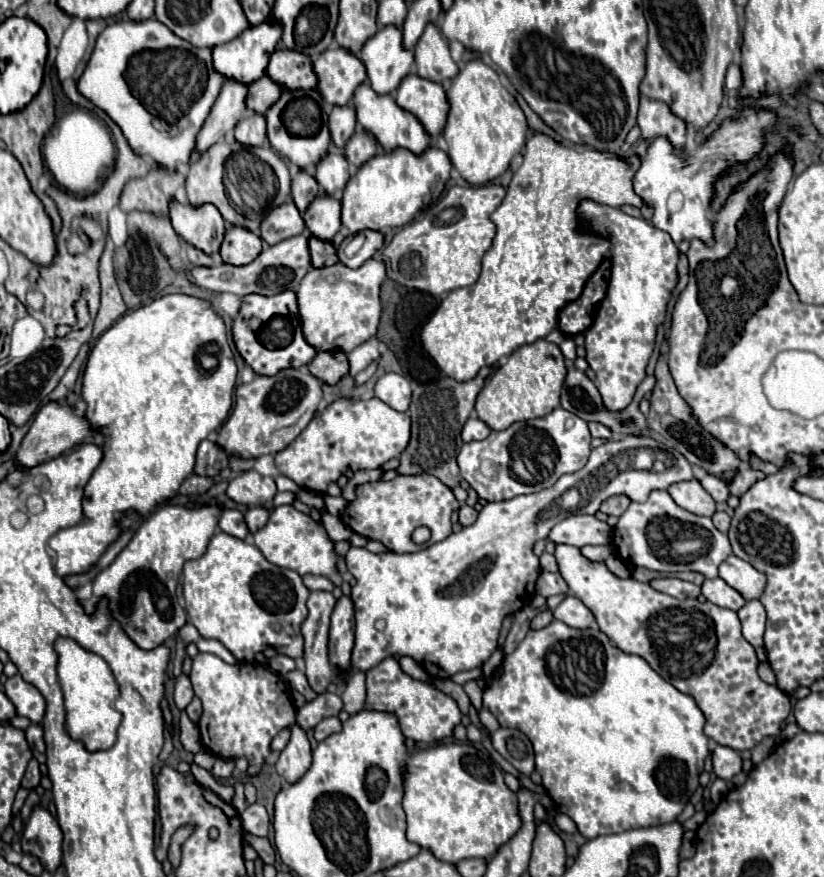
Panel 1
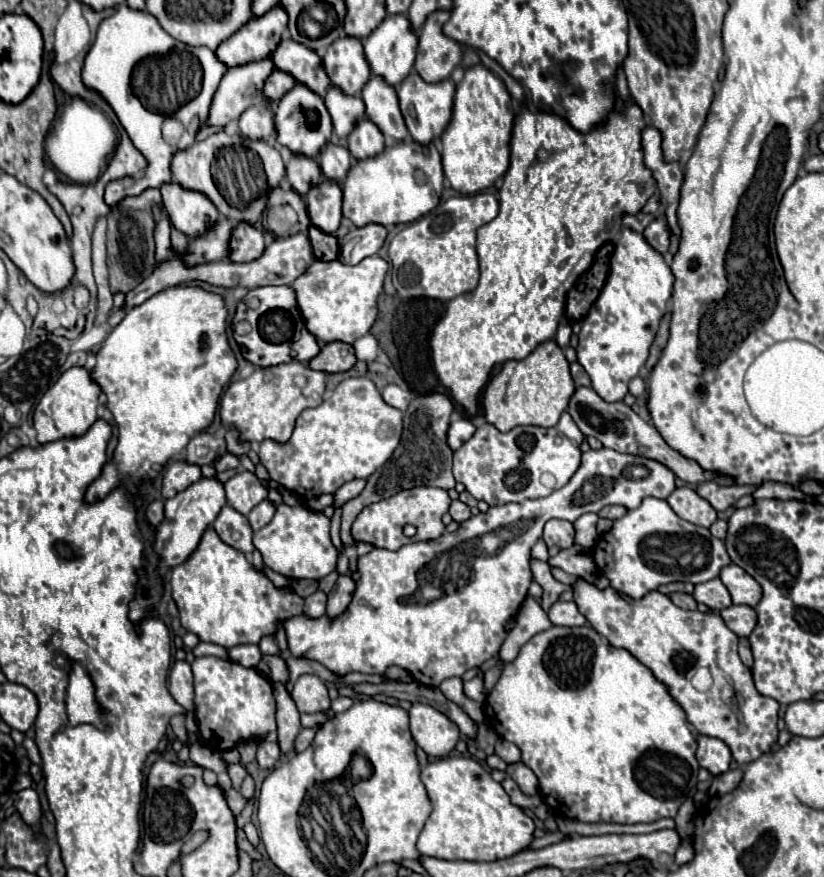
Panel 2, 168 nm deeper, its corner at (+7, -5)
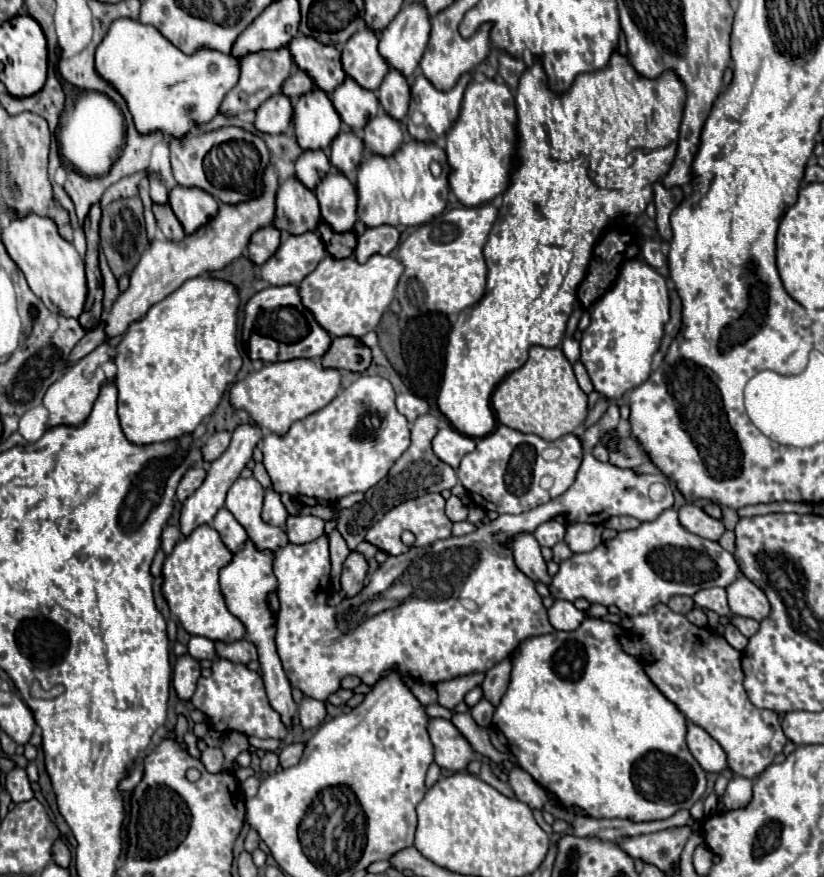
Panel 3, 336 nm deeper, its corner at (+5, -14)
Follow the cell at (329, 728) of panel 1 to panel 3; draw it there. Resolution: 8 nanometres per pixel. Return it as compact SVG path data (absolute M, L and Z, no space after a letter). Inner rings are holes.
M304 744L284 746L282 752L280 752L280 766L282 768L290 768L290 766L298 764L298 760L302 758L302 752L304 752Z

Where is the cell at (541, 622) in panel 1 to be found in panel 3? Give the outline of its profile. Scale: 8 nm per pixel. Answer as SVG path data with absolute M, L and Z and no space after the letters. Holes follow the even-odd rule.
M506 658L500 664L496 664L492 670L486 672L486 680L482 682L482 690L484 690L484 698L492 706L500 704L500 700L508 688L508 682L510 682L510 670L512 670L512 664L510 664L510 658Z

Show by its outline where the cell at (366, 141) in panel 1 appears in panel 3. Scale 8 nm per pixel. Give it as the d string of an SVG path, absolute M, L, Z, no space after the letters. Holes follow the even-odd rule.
M380 110L378 116L374 116L374 120L370 120L370 124L366 124L366 128L362 132L362 140L364 140L366 148L370 148L374 154L390 156L400 148L402 134L404 134L402 122L392 118L384 110Z

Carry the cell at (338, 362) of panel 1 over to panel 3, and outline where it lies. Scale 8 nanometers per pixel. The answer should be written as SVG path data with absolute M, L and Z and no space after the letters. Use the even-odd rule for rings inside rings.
M340 336L334 338L328 352L322 358L326 368L344 368L350 372L364 372L372 362L372 352L362 344L360 338Z

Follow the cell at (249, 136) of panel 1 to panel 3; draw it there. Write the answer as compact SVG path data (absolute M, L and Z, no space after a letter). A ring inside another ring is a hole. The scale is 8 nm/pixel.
M274 94L270 96L256 114L256 128L266 134L280 134L292 130L292 100L286 94Z

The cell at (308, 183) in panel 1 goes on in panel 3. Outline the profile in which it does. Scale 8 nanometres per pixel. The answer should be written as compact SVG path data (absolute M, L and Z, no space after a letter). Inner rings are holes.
M304 150L302 156L296 160L296 176L306 184L306 188L314 190L318 180L326 176L330 170L330 160L324 150Z

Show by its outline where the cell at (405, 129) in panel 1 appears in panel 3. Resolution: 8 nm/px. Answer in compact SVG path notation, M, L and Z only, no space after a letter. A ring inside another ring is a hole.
M392 68L378 88L378 100L382 108L390 112L390 116L394 116L396 120L404 120L404 116L408 114L408 104L410 104L408 78L402 72Z

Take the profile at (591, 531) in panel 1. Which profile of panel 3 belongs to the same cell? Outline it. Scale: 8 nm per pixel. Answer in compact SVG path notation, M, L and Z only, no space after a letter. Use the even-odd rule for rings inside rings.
M548 520L534 530L534 536L536 536L538 544L548 546L548 548L552 548L556 542L562 542L564 534L566 534L566 526L556 522L556 520Z

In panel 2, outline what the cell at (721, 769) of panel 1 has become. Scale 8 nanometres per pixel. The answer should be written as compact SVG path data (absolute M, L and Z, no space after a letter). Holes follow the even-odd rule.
M698 735L696 759L698 759L700 767L708 769L716 777L716 775L722 775L722 773L726 773L730 769L732 753L730 753L730 749L728 749L728 745L724 741L714 739L714 737Z

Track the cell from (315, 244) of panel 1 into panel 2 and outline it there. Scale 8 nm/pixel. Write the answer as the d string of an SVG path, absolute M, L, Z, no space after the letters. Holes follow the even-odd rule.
M310 227L308 231L310 243L314 247L314 257L320 261L334 261L338 257L338 241L332 235L324 235L318 227Z

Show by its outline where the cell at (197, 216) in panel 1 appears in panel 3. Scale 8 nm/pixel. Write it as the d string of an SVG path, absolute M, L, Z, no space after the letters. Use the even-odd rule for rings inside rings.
M176 186L170 190L168 202L188 234L196 232L202 224L206 224L206 220L214 218L218 212L218 202L214 200L214 196L202 192L200 188Z

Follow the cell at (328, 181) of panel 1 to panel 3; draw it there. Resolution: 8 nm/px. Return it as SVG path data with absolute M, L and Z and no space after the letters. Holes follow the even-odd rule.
M352 130L340 132L330 148L330 162L344 174L350 174L358 168L364 156L364 142Z

